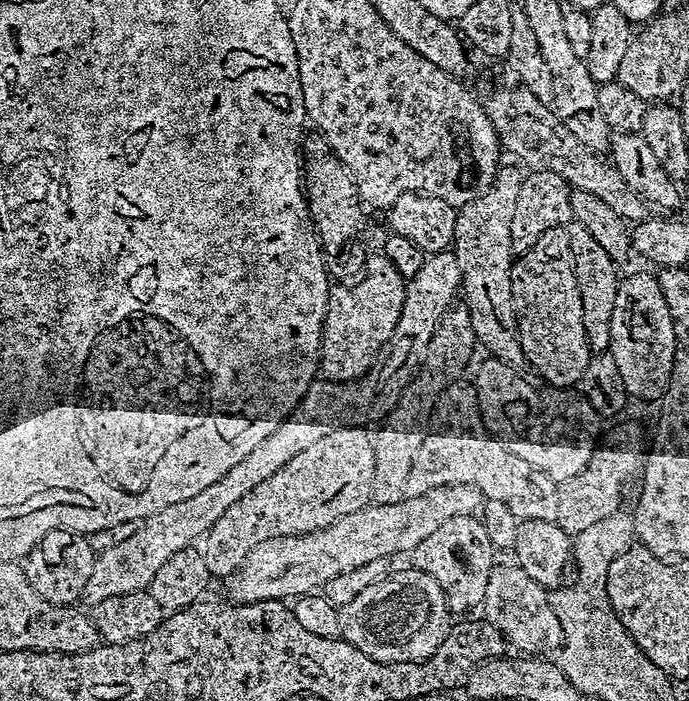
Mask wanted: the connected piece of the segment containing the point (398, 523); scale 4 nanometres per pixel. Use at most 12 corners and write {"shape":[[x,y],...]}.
{"shape":[[480,491],[369,502],[320,532],[270,538],[227,577],[241,604],[315,593],[411,554]]}

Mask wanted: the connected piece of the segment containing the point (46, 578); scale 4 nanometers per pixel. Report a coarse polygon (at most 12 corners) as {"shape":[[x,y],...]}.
{"shape":[[54,530],[22,567],[46,602],[83,597],[97,555],[85,533]]}

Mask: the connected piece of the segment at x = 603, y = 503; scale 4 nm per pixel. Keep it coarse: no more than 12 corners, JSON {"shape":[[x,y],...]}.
{"shape":[[636,422],[610,431],[573,478],[557,483],[555,522],[575,538],[621,509],[643,469]]}

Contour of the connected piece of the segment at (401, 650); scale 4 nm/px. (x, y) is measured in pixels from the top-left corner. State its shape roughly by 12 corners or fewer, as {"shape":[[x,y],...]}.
{"shape":[[405,568],[339,608],[378,662],[430,658],[454,623],[442,586]]}

